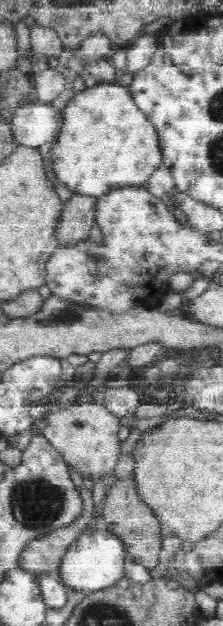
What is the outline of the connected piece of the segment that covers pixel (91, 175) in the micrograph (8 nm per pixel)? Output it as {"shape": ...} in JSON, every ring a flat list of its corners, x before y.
{"shape":[[98,82,91,88,86,88,67,102,62,110,61,130,58,137,49,148,51,170,55,172,56,180,63,182,73,193,101,196,115,187,127,184,146,184,152,172,161,165,162,156,155,127,139,110,127,86,119,82]]}

